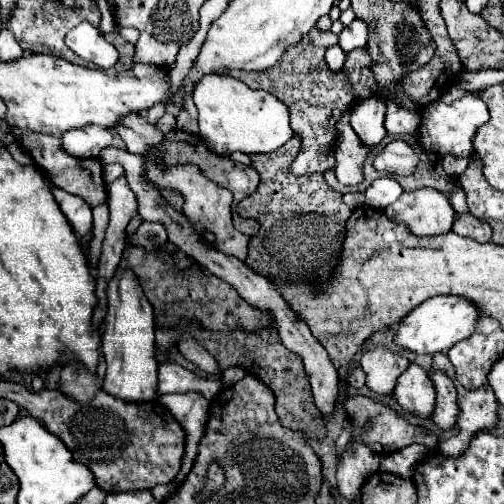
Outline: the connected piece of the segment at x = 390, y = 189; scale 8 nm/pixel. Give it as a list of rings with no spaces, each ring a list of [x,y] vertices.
[[[377,178],[371,182],[371,186],[365,190],[367,194],[367,204],[377,208],[377,210],[383,210],[385,206],[393,204],[401,194],[403,194],[403,188],[397,180],[393,178]]]

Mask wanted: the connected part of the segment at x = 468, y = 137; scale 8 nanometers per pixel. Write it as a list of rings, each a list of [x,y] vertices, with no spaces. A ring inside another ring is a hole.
[[[469,94],[461,100],[455,100],[449,106],[439,100],[439,102],[425,106],[423,110],[425,112],[423,112],[421,124],[417,128],[417,136],[421,136],[419,144],[421,144],[423,150],[435,152],[435,154],[441,154],[441,156],[447,156],[447,154],[457,156],[457,158],[471,156],[473,154],[473,136],[475,136],[477,128],[489,120],[487,104],[481,98],[475,98],[473,94]]]

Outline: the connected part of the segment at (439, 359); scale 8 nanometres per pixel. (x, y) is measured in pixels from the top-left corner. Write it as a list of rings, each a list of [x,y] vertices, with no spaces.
[[[439,352],[439,354],[435,354],[433,356],[433,368],[441,368],[443,372],[447,372],[447,376],[455,382],[455,372],[453,372],[453,366],[449,364],[449,358],[447,358],[447,354],[443,354],[443,352]]]

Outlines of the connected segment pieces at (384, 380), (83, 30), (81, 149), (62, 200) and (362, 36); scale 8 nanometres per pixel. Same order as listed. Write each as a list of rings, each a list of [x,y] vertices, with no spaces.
[[[385,344],[361,354],[361,368],[367,372],[367,386],[375,394],[391,394],[395,380],[407,368],[409,360]]]
[[[81,22],[73,30],[69,30],[69,34],[65,36],[65,44],[85,62],[95,64],[101,70],[115,66],[115,62],[119,60],[119,52],[115,50],[115,46],[111,46],[97,30],[97,26],[89,22]]]
[[[83,126],[75,130],[67,130],[63,134],[63,148],[75,158],[97,158],[99,152],[113,142],[113,134],[103,126]]]
[[[51,186],[55,200],[59,202],[63,214],[67,216],[67,220],[71,222],[71,226],[79,232],[79,236],[85,242],[91,242],[91,208],[89,204],[85,204],[85,200],[81,200],[79,196],[73,196],[61,188]]]
[[[353,20],[341,34],[339,34],[339,46],[345,50],[345,52],[351,52],[355,48],[363,48],[365,46],[365,40],[367,40],[367,32],[369,26],[365,26],[363,20]]]

